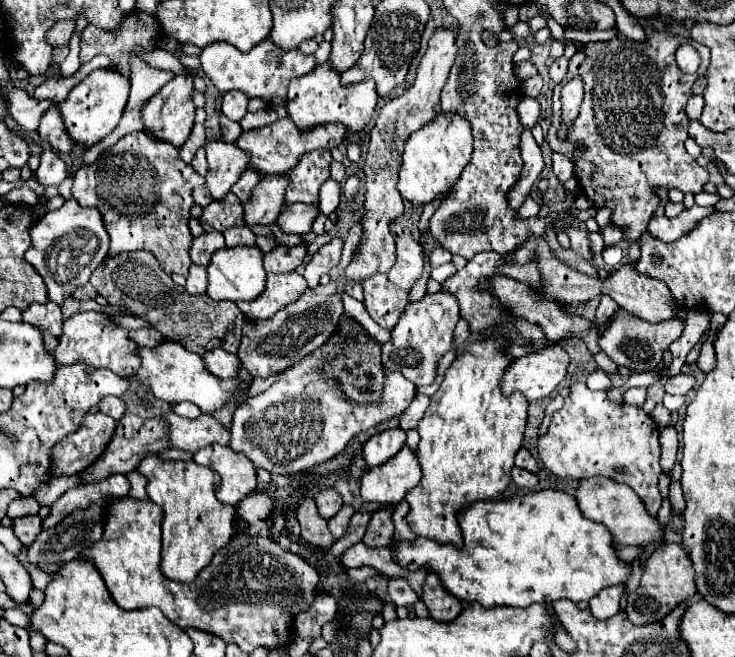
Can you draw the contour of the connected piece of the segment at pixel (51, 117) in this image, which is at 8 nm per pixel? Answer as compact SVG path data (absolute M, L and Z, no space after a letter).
M52 106L42 114L40 126L38 126L38 134L44 142L48 142L54 150L68 154L74 144L70 144L70 138L66 136L66 130L62 128L62 118L58 116L58 108Z

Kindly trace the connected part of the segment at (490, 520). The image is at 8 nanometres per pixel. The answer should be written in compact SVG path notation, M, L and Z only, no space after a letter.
M540 490L534 494L512 496L508 500L484 500L472 504L460 516L460 528L464 536L462 550L450 544L438 544L436 540L416 538L414 542L398 542L390 544L396 560L408 568L416 570L424 566L430 572L436 572L444 584L444 588L460 600L478 602L486 608L492 606L530 606L536 602L550 604L560 598L568 598L572 602L590 600L600 590L616 584L626 584L632 576L632 564L624 562L614 548L610 530L604 524L594 524L586 520L578 508L574 496L562 490Z

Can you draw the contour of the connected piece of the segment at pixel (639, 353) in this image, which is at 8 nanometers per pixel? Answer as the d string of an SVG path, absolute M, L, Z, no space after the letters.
M616 310L614 316L610 318L608 328L602 332L600 336L600 348L618 364L624 366L628 370L656 370L658 366L662 366L662 352L658 352L654 348L654 344L672 344L676 342L684 332L684 320L680 318L670 318L662 324L650 324L646 320L638 320L636 316L628 314L626 310Z

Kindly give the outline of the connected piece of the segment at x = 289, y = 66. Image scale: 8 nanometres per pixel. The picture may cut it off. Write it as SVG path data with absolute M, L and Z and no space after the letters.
M262 40L250 52L240 52L228 42L212 42L202 50L200 62L202 62L202 70L206 72L206 76L212 80L212 84L222 94L230 90L242 90L250 98L256 98L256 96L264 98L266 104L272 104L272 102L284 104L290 80L312 72L312 68L316 66L314 56L304 56L298 50L282 52L270 40Z

